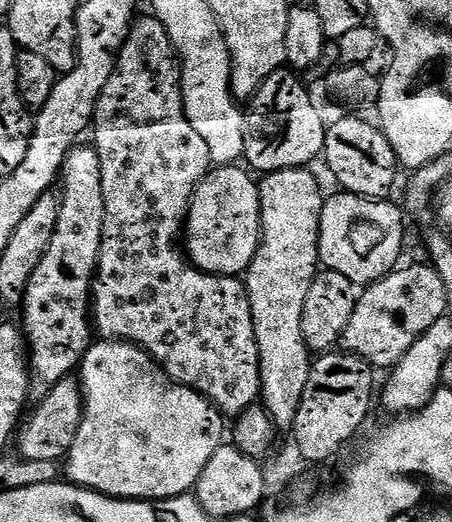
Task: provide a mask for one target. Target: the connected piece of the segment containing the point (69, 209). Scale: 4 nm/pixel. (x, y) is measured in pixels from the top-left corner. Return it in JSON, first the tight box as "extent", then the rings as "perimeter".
{"extent":[22,146,104,397],"perimeter":[[[84,146],[73,147],[60,170],[58,187],[64,192],[58,195],[58,221],[46,245],[46,253],[42,261],[38,261],[38,269],[34,269],[26,285],[22,300],[22,334],[30,356],[30,391],[36,397],[42,397],[55,383],[69,378],[94,342],[90,308],[92,280],[100,264],[104,198],[98,153],[95,146]]]}

